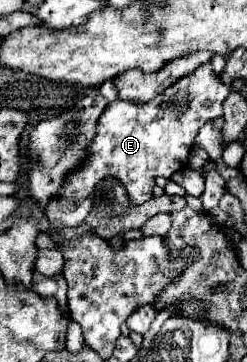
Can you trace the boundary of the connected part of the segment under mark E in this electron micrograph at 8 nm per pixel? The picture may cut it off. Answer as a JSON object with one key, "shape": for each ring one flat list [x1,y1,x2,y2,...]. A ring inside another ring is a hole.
{"shape":[[203,63,191,75,157,95,151,103,135,105,121,99,109,103,99,117,97,133,89,145,87,159,65,177,61,189,53,199,49,199,45,207,47,221,51,225,79,225,89,215,95,193,105,189,103,183,107,177,117,179,125,187,133,205,141,205,151,199,157,175,169,179,173,173,187,167,187,157,201,125,223,115,223,101,229,91,231,89,211,71,211,65]]}

